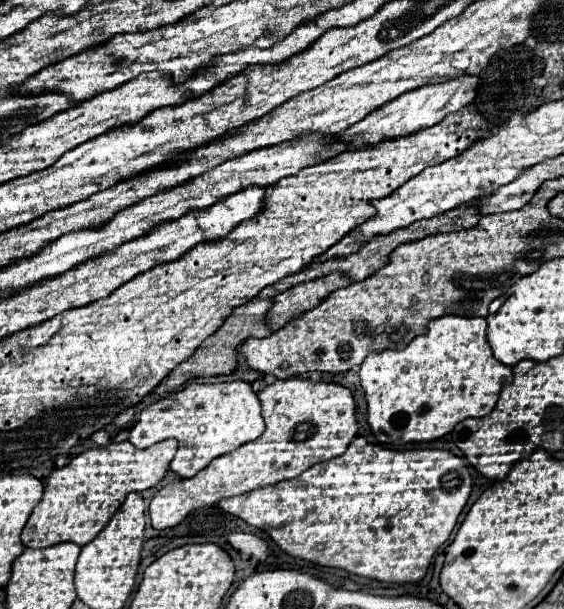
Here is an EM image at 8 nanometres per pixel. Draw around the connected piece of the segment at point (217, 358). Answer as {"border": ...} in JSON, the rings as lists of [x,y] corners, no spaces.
{"border":[[[255,298],[255,300],[251,300],[251,302],[243,304],[243,306],[239,306],[239,308],[227,318],[227,322],[225,322],[215,334],[211,334],[211,336],[195,350],[195,354],[193,354],[187,362],[179,364],[179,366],[165,378],[167,390],[173,392],[173,390],[181,388],[181,386],[183,386],[187,380],[191,380],[191,378],[211,378],[211,376],[221,376],[221,374],[231,374],[231,372],[235,372],[239,346],[241,346],[247,338],[251,338],[251,336],[271,336],[271,334],[273,334],[273,330],[267,328],[267,322],[265,322],[265,316],[267,316],[267,312],[269,312],[271,306],[273,306],[273,298],[267,298],[267,300]]]}

